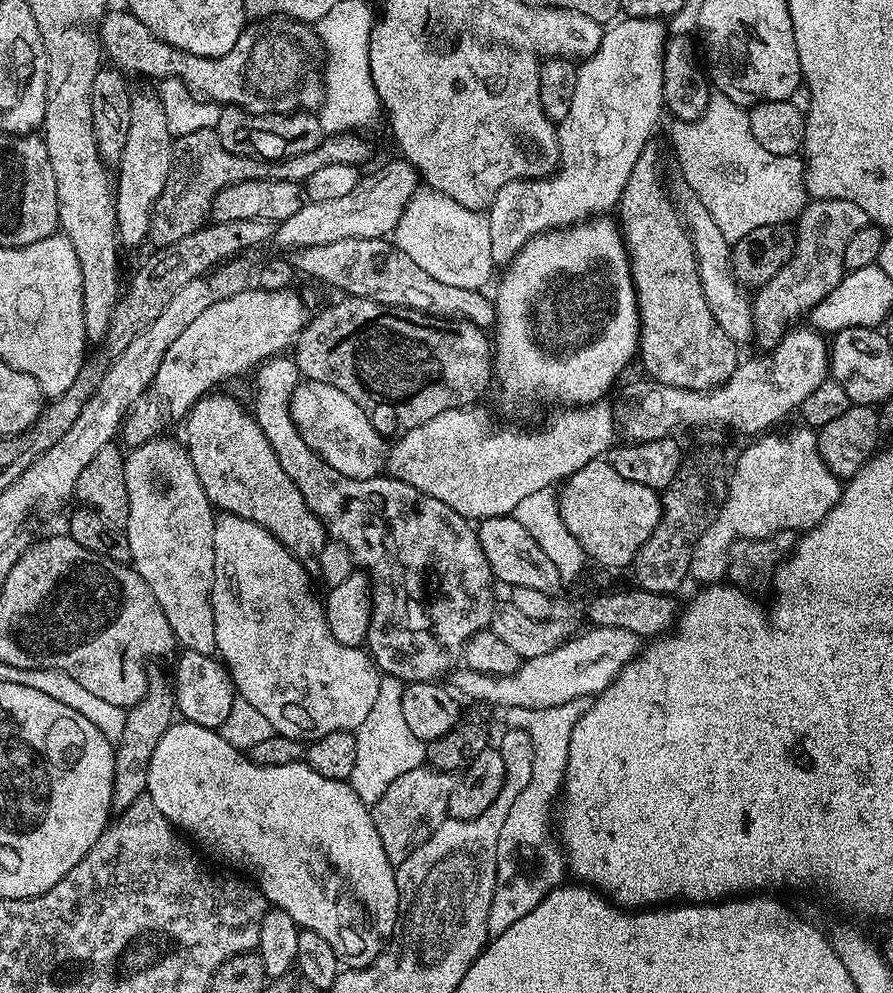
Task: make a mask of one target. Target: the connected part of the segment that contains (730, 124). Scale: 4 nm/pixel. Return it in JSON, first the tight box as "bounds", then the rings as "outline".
{"bounds":[672,95,809,242],"outline":[[[709,95],[706,110],[699,118],[673,125],[672,148],[680,163],[679,175],[702,198],[702,206],[710,210],[710,218],[730,242],[746,238],[758,226],[795,221],[809,203],[803,159],[799,155],[770,154],[762,147],[750,131],[747,111],[737,101]]]}

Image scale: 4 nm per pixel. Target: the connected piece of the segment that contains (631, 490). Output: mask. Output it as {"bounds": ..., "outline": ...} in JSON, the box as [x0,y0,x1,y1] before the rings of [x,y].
{"bounds":[558,458,661,568],"outline":[[[604,458],[590,461],[564,480],[558,497],[566,529],[581,544],[587,559],[597,560],[604,568],[624,568],[627,564],[629,567],[660,521],[661,493],[622,478]]]}

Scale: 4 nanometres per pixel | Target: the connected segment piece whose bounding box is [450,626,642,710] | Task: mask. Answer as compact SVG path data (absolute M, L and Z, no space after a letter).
M592 626L589 629L585 636L573 635L550 650L550 654L523 661L520 668L510 676L492 676L465 666L457 667L450 676L451 687L461 697L464 695L472 700L485 700L488 704L501 704L504 710L549 708L580 700L584 696L595 697L605 692L625 666L640 655L642 640L630 630L622 630L618 626Z

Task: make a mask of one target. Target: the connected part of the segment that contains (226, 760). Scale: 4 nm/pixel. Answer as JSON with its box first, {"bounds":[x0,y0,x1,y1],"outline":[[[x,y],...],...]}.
{"bounds":[148,722,398,968],"outline":[[[174,722],[158,738],[158,746],[154,746],[154,758],[150,758],[148,771],[148,797],[158,806],[158,810],[172,823],[173,828],[187,834],[197,845],[209,848],[220,860],[241,868],[245,877],[251,878],[256,887],[263,892],[273,909],[290,914],[294,918],[296,927],[301,930],[314,930],[314,934],[322,934],[330,946],[334,946],[337,956],[348,968],[364,968],[376,959],[376,955],[384,951],[385,944],[392,939],[392,931],[396,929],[396,915],[398,914],[398,886],[396,885],[396,869],[393,861],[382,850],[382,838],[378,838],[378,830],[372,821],[369,805],[358,798],[351,783],[322,778],[307,762],[287,764],[286,766],[262,766],[255,764],[245,753],[236,749],[215,728],[198,726],[187,722]]]}

